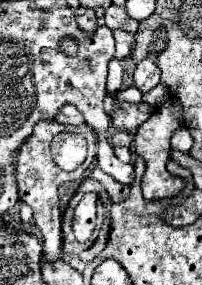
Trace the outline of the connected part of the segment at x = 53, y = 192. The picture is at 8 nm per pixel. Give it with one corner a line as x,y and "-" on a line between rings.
39,121
33,129
33,135
23,143
23,147
19,149
19,157
17,157
17,183
19,183
19,199
23,203
27,203
33,209
35,215
35,225
41,229
43,233
43,257
47,261
57,261
63,253
61,253
61,211
59,211
59,187
67,185
67,183
75,183
83,179
83,173
91,167
91,163
95,161
95,145
97,145
97,133
89,127
87,139
89,139
89,157
87,161
73,173
63,171
61,167
57,167
57,163
51,157
49,151
49,143
51,139
61,133
61,131
75,131
75,127
71,125
61,125
57,121

